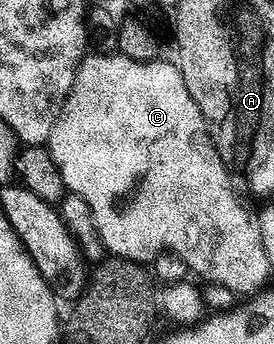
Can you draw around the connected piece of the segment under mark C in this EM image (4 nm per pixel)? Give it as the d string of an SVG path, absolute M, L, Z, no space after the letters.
M120 53L93 54L86 54L85 60L82 61L81 67L77 71L77 80L73 82L73 89L49 134L47 150L57 166L59 177L65 182L66 192L83 197L83 201L87 201L87 209L91 209L95 229L103 241L106 252L119 259L129 259L132 263L149 265L156 255L164 256L165 248L169 247L169 243L165 243L165 139L205 139L209 130L205 128L203 113L199 113L199 105L195 105L191 93L187 93L187 85L183 85L181 69L176 62L137 62Z

